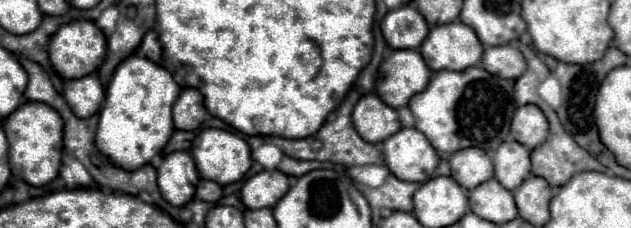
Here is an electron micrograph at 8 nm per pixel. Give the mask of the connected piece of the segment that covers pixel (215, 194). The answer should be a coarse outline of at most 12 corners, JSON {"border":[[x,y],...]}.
{"border":[[201,181],[195,199],[219,201],[223,187],[215,181]]}

